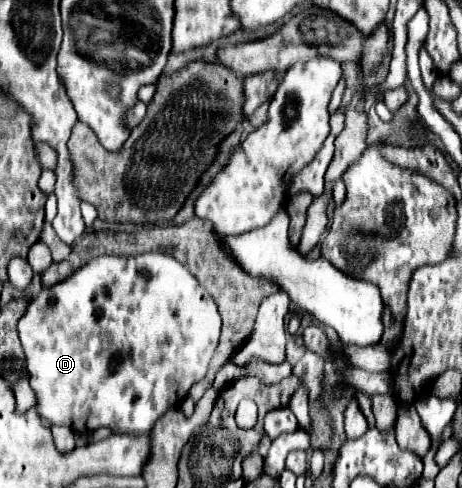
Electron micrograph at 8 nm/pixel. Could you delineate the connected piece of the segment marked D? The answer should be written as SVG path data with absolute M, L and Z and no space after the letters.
M149 252L149 254L139 254L139 256L99 256L93 258L89 264L79 268L73 276L67 280L43 288L39 296L29 304L27 312L19 320L19 338L27 356L27 368L31 372L29 384L37 394L37 412L45 420L49 420L55 426L67 426L73 432L93 432L97 428L109 428L113 432L123 432L123 434L143 434L151 432L153 424L173 406L181 404L183 398L187 396L189 388L203 380L209 360L217 348L219 342L219 330L221 330L221 316L217 310L217 304L209 296L209 292L197 282L197 278L183 266L179 264L173 256L161 254L161 252Z

